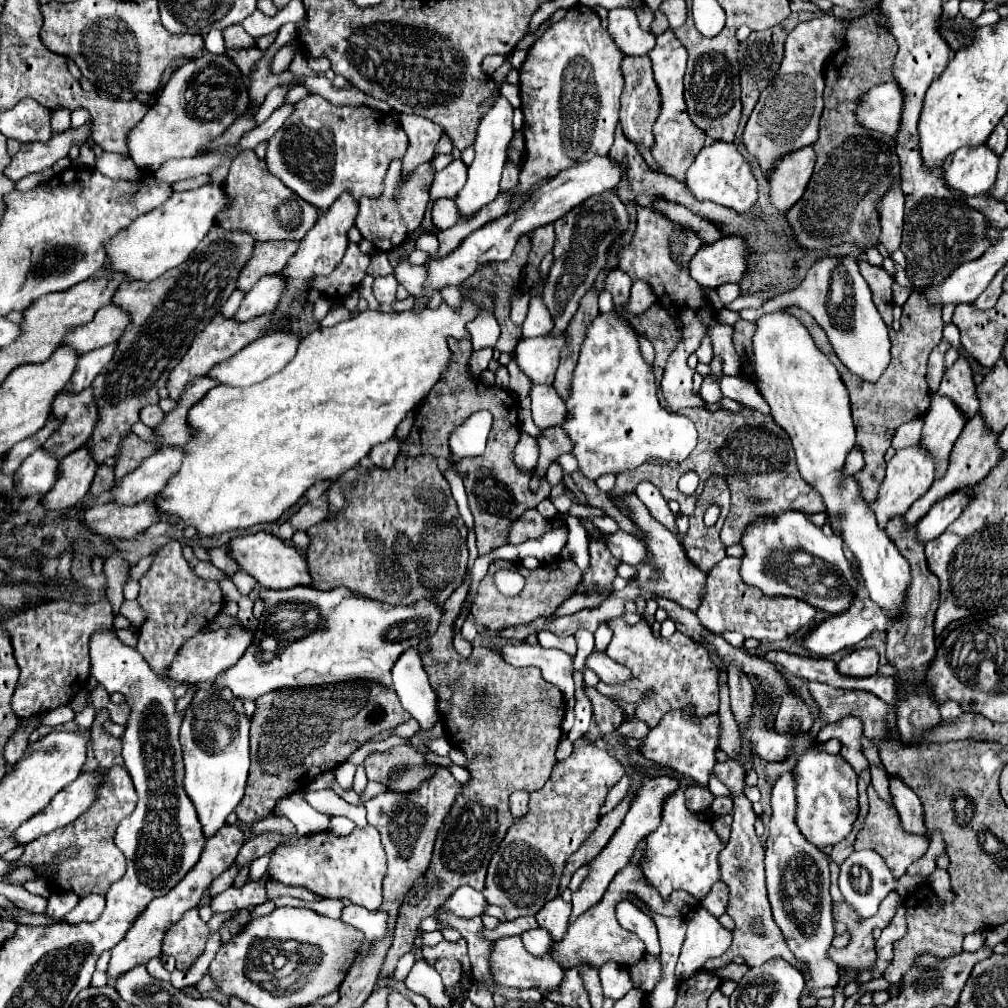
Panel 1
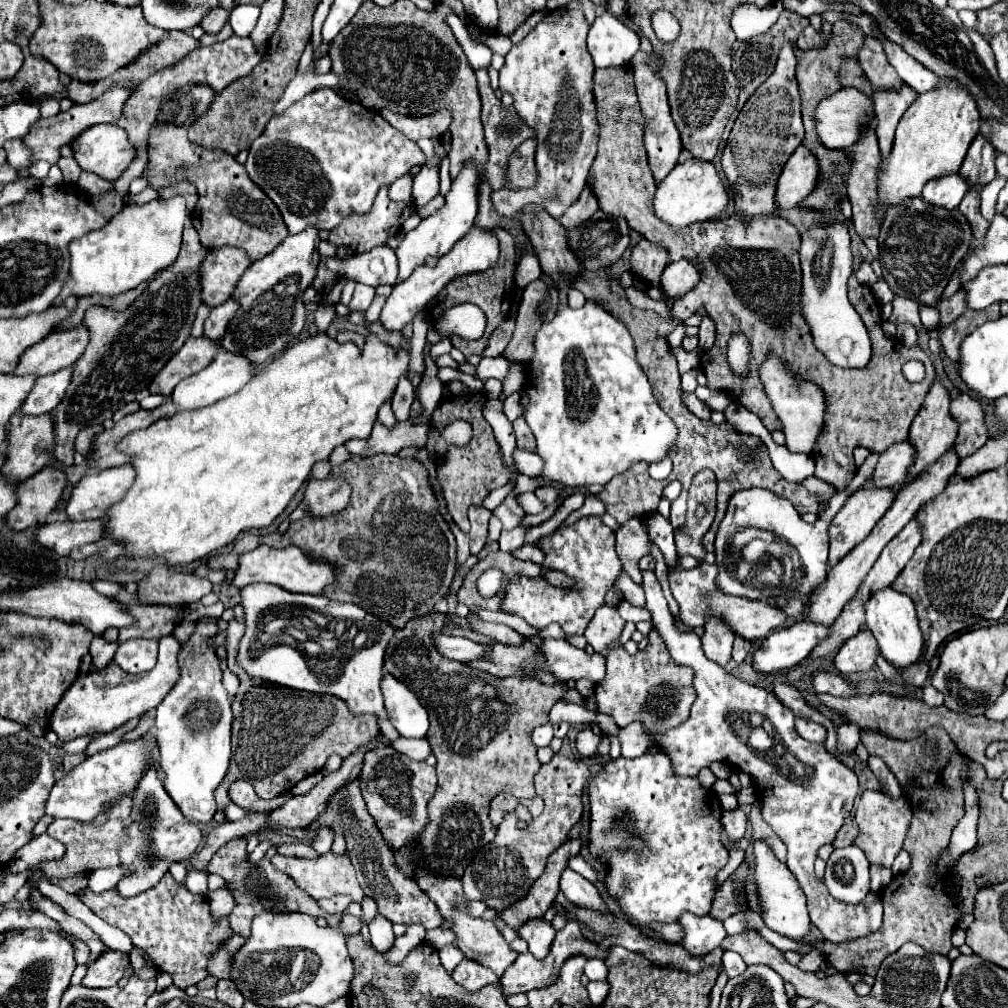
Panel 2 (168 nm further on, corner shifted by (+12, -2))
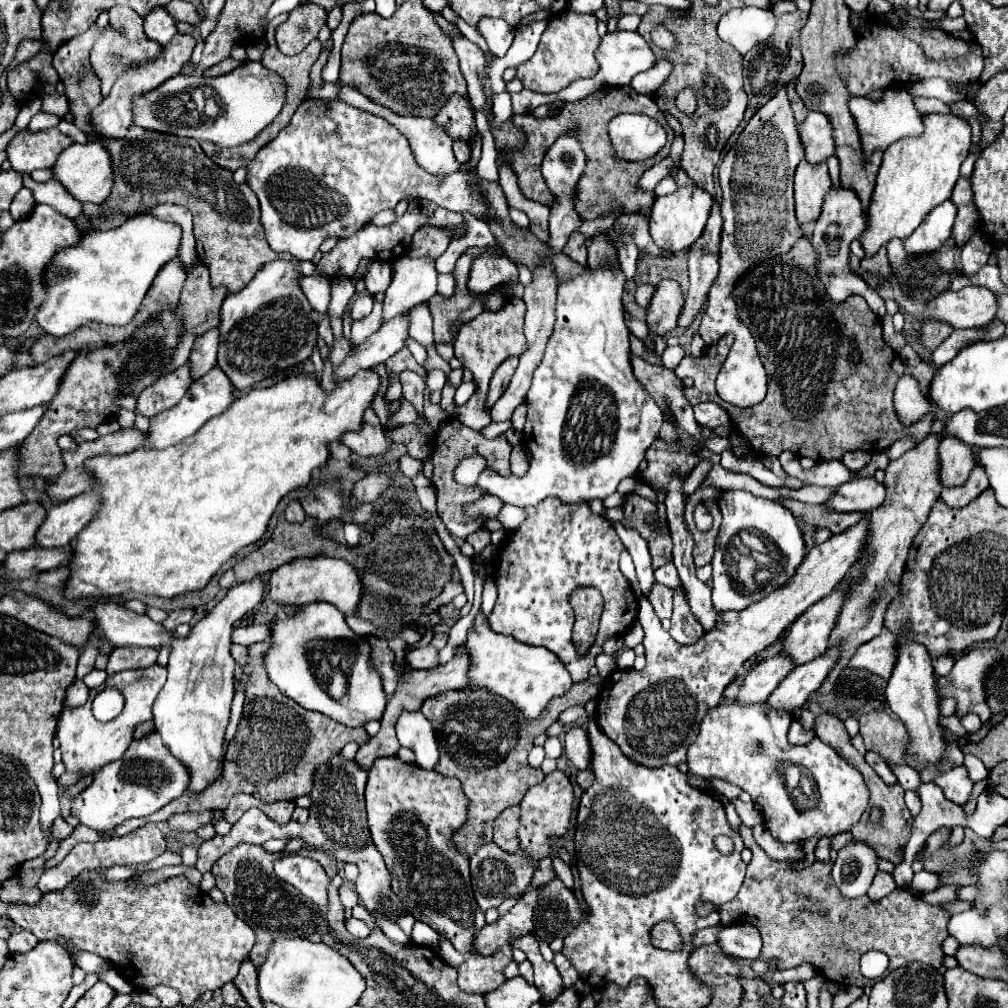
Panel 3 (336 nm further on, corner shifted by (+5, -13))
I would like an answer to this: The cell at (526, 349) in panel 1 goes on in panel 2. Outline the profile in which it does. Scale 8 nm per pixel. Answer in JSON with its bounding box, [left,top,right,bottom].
[477,355,513,381]

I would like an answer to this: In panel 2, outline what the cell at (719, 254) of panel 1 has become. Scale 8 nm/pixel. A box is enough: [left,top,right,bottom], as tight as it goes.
[661,259,701,299]

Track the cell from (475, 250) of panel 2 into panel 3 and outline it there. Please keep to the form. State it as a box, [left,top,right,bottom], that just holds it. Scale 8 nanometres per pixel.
[334,314,408,382]

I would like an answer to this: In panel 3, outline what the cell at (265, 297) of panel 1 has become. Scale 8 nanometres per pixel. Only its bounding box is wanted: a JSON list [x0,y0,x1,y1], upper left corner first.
[188,328,218,380]

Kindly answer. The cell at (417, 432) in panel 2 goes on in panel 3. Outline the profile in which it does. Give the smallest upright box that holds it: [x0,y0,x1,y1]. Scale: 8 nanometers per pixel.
[342,406,390,456]

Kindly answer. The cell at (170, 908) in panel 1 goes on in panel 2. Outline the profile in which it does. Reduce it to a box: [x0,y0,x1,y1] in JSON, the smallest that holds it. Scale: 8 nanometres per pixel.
[81,949,129,987]

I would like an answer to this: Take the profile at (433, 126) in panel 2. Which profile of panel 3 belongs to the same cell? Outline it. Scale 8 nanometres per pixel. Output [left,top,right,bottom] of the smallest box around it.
[436,94,478,140]

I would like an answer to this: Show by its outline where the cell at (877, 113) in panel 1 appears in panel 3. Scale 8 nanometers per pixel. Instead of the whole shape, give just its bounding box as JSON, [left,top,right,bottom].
[798,112,834,164]

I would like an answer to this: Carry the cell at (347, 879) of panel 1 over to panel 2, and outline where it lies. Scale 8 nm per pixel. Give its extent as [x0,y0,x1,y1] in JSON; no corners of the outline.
[273,851,365,903]

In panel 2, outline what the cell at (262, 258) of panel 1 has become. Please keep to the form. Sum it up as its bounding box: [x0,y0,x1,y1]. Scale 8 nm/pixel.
[201,247,251,307]

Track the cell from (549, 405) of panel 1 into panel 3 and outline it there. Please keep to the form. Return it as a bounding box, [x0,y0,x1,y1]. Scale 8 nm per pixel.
[481,421,512,439]

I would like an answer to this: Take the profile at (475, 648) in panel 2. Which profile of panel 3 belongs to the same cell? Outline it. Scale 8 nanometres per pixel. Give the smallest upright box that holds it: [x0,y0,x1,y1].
[406,646,438,670]

